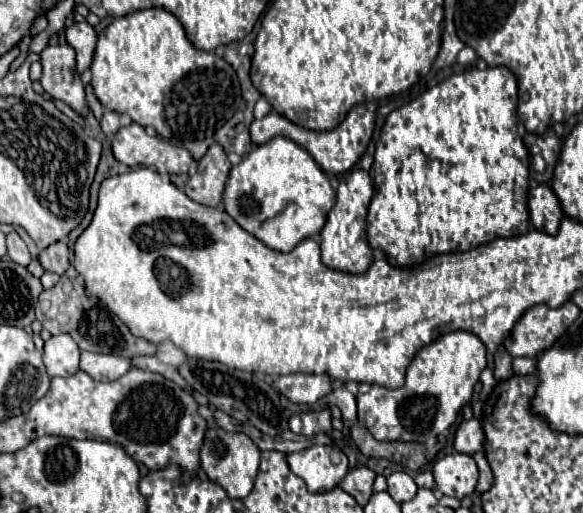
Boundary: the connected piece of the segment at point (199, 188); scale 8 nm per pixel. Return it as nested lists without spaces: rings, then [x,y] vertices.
[[[214,143],[208,147],[206,155],[200,159],[197,172],[189,178],[185,193],[193,201],[208,207],[218,207],[222,203],[224,183],[230,173],[230,161],[224,149]]]

